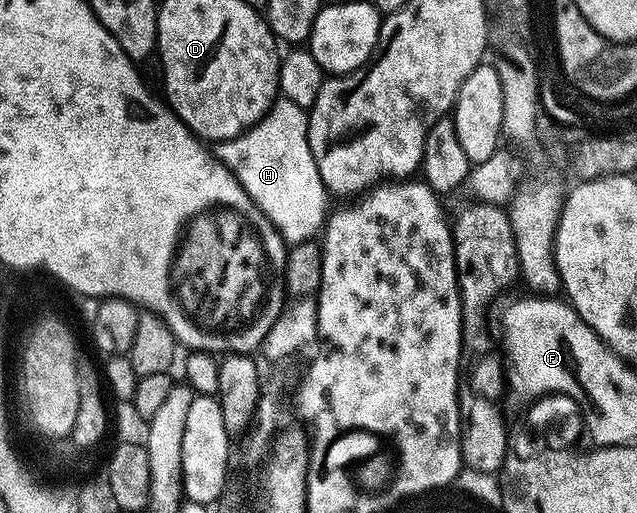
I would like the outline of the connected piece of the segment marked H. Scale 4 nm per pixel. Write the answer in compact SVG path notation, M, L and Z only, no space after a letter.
M284 98L274 100L269 113L259 123L235 138L220 141L215 155L235 174L243 190L247 190L265 217L276 226L286 245L313 240L324 229L331 211L331 196L325 191L323 178L319 178L319 166L315 166L311 154L306 109Z

